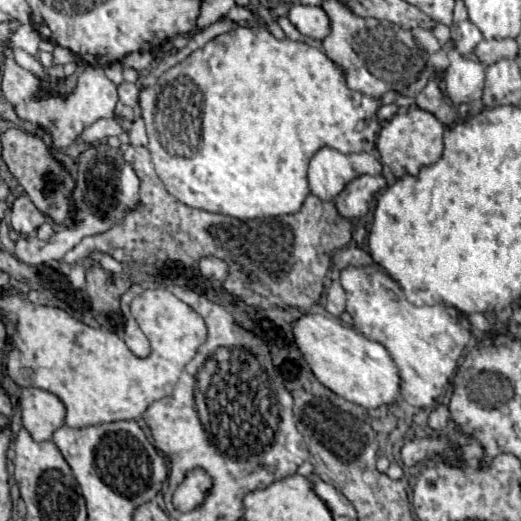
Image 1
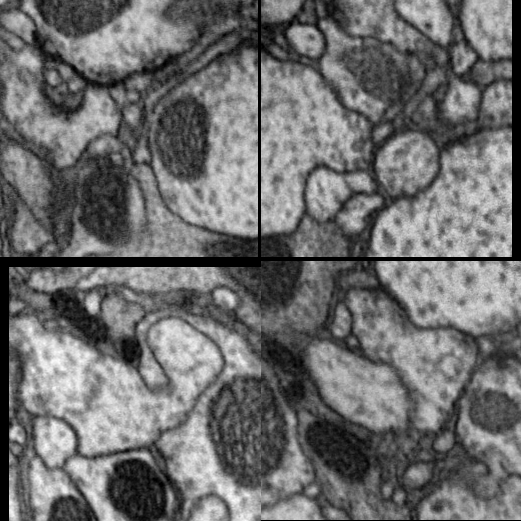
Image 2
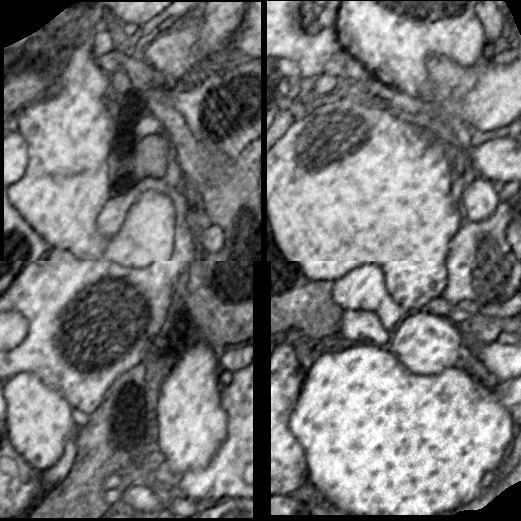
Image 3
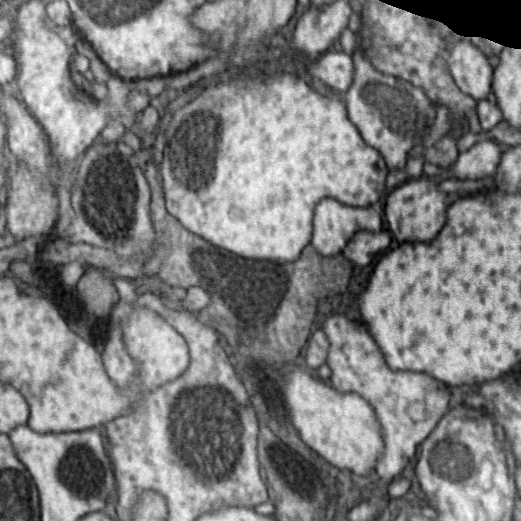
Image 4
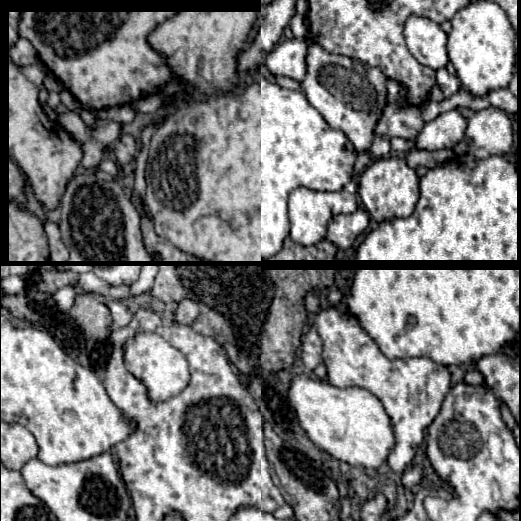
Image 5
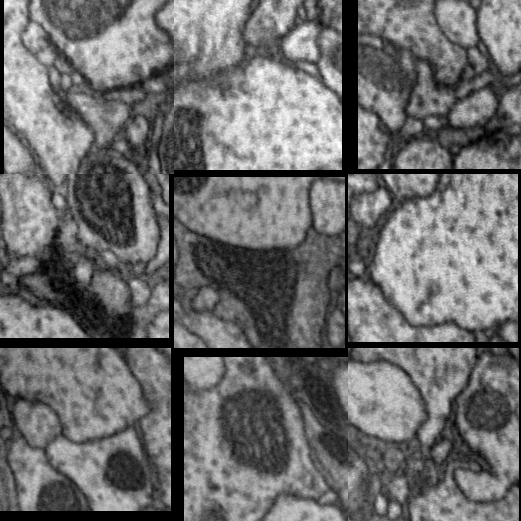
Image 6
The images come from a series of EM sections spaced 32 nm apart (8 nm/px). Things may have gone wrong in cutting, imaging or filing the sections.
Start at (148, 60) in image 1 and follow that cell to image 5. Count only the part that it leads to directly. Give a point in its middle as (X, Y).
(125, 114)

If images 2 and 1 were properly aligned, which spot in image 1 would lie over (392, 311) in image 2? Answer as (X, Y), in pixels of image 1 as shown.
(386, 288)

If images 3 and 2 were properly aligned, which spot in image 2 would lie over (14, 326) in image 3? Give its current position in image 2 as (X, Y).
(211, 508)

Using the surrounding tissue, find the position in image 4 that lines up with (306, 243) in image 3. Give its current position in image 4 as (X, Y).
(261, 231)

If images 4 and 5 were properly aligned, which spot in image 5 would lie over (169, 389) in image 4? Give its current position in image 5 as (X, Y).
(175, 404)

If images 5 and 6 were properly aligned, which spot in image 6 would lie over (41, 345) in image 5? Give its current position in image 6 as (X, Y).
(60, 323)

